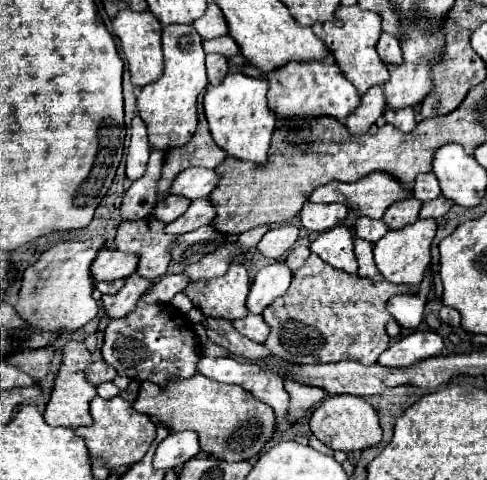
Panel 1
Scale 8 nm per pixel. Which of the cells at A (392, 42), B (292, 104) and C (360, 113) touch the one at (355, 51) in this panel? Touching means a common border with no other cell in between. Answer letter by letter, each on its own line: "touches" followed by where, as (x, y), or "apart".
A: touches (377, 50)
B: touches (344, 75)
C: touches (371, 88)

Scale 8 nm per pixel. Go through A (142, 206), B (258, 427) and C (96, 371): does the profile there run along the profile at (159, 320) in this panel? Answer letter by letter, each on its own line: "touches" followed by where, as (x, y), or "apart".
A: apart
B: touches (168, 381)
C: touches (110, 366)

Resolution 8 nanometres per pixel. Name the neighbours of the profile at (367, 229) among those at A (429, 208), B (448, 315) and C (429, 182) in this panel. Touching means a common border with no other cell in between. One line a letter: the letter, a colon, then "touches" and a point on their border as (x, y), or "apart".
A: apart
B: apart
C: apart

